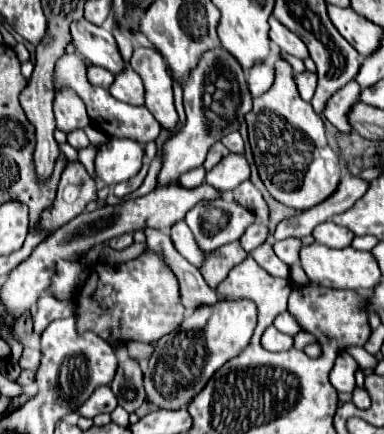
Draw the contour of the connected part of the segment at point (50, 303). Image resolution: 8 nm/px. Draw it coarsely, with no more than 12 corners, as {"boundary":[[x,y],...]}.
{"boundary":[[46,292],[38,300],[34,332],[52,320],[74,316],[74,300],[60,302]]}

